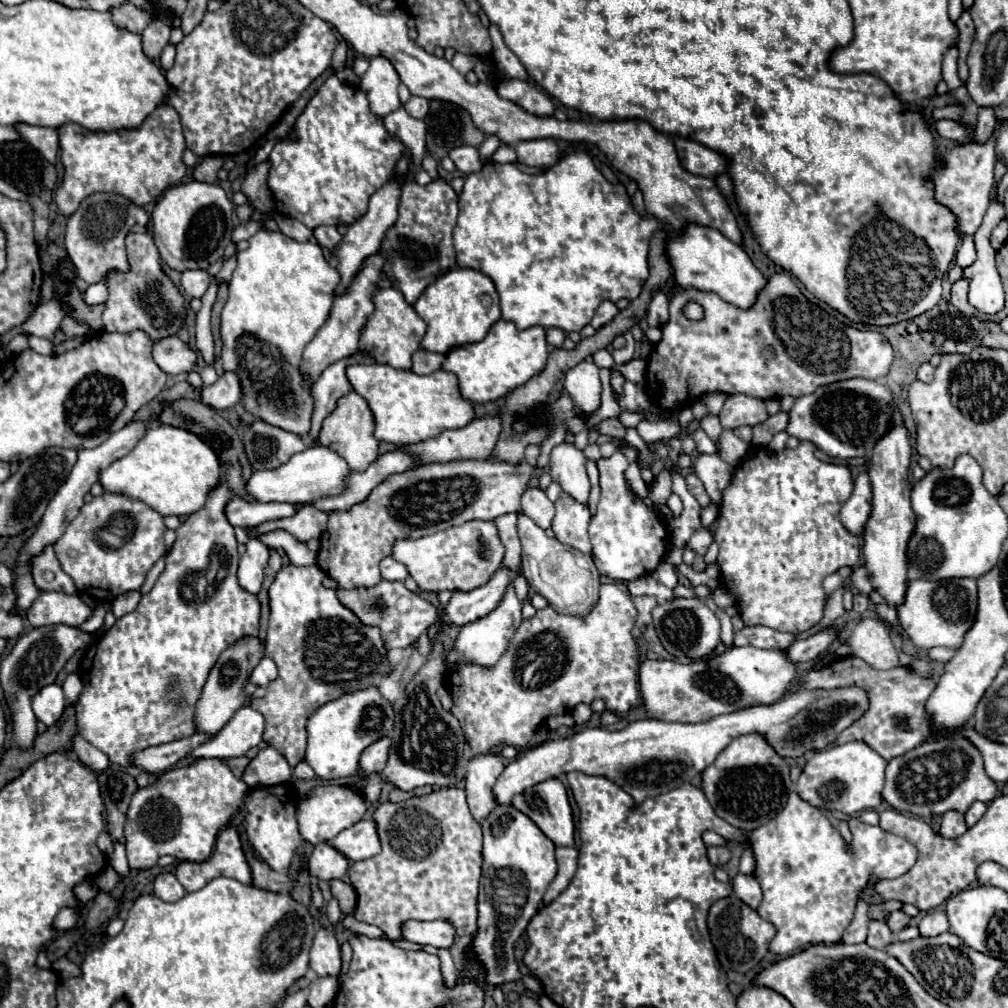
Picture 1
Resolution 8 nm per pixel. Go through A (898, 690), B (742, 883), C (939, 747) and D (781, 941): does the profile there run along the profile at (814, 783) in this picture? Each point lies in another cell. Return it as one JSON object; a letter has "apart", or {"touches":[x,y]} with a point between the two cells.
{"A":{"touches":[865,744]},"B":"apart","C":{"touches":[884,781]},"D":{"touches":[808,802]}}

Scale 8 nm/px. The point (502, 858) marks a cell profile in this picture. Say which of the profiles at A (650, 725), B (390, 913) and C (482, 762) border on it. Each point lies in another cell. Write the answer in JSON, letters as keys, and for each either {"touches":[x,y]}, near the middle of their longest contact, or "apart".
{"A":{"touches":[504,804]},"B":{"touches":[480,879]},"C":{"touches":[488,814]}}

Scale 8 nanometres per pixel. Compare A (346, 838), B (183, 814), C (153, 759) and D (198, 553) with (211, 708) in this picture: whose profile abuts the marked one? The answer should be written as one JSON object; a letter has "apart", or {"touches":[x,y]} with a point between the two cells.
{"A":"apart","B":"apart","C":{"touches":[204,732]},"D":{"touches":[209,673]}}

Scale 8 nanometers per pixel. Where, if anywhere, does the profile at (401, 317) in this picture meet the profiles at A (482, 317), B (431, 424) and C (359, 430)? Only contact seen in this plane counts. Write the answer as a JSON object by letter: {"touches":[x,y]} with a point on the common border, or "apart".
{"A":{"touches":[424,321]},"B":{"touches":[392,366]},"C":"apart"}

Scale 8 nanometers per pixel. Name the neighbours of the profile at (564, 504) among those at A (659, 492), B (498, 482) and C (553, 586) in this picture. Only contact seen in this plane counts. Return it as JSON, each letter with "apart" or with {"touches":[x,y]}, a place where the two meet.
{"A":"apart","B":"apart","C":{"touches":[573,547]}}

